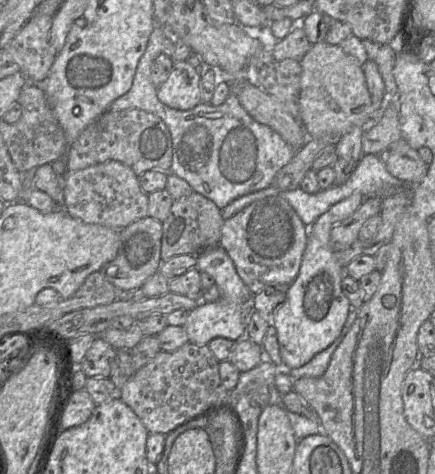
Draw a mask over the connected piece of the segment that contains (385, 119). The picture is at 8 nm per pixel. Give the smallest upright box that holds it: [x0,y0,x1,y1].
[362,104,402,154]

